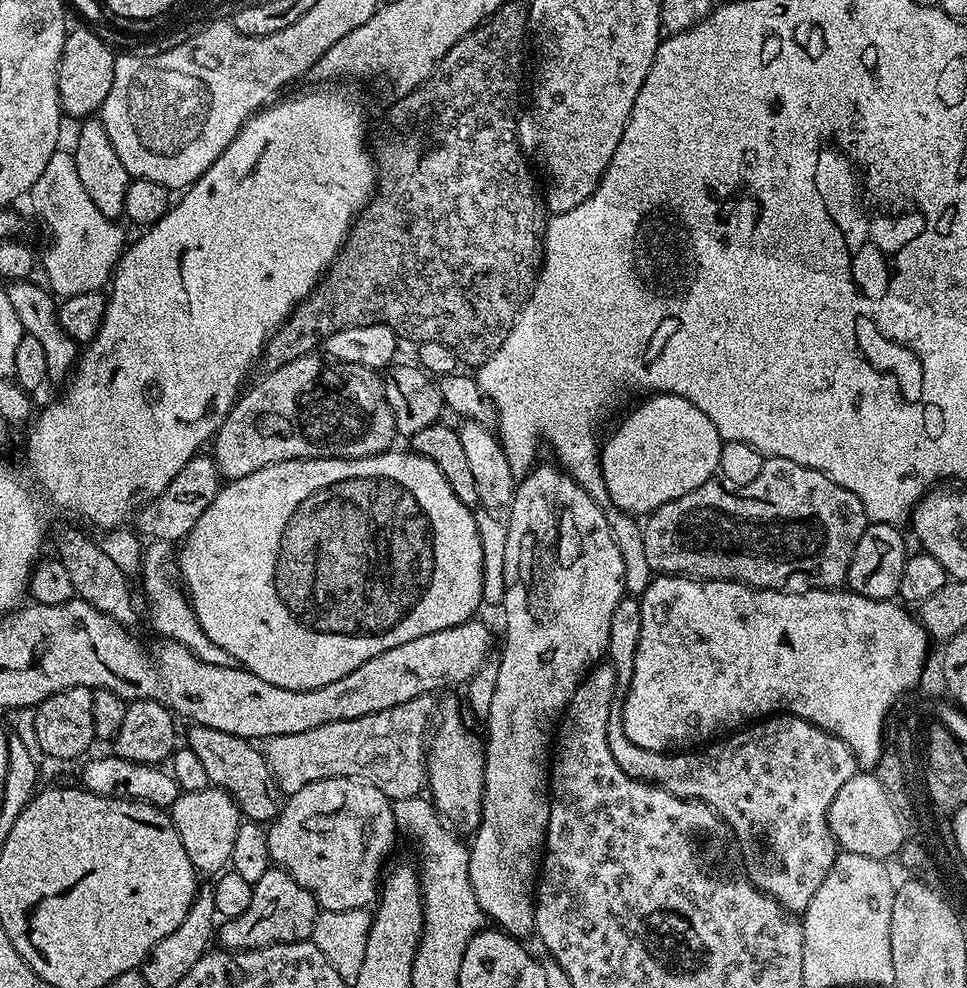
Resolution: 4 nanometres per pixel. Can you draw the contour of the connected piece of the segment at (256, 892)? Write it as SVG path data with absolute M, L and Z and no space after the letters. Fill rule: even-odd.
M275 866L266 870L262 878L252 885L252 897L245 912L232 919L225 919L218 928L218 944L224 950L244 952L247 948L265 948L271 944L293 944L311 937L318 905L316 899L282 868Z

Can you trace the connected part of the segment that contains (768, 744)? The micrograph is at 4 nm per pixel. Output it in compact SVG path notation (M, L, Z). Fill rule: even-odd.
M777 714L771 718L761 719L751 726L745 726L733 731L731 734L709 743L703 750L681 750L673 754L670 752L642 750L642 746L632 744L630 738L626 738L624 724L621 720L612 718L608 721L608 745L610 746L610 754L614 754L614 762L618 762L618 766L622 766L622 770L627 776L632 776L636 780L647 780L651 783L659 784L661 788L666 789L670 794L680 796L684 800L699 800L701 804L707 804L708 807L713 808L724 819L725 824L728 825L735 843L736 840L740 843L740 848L744 851L744 856L748 859L749 866L752 867L752 872L750 871L752 883L761 892L765 892L770 898L778 901L781 908L789 914L803 914L808 909L810 898L814 898L814 894L818 894L818 886L822 886L826 874L830 874L838 855L838 845L832 836L831 830L828 829L830 802L834 802L834 794L838 794L838 790L842 790L842 786L846 786L846 782L850 782L850 778L857 775L858 772L858 765L850 746L846 746L846 742L842 742L839 736L830 734L826 730L819 728L818 725L811 724L808 720L803 720L797 716Z

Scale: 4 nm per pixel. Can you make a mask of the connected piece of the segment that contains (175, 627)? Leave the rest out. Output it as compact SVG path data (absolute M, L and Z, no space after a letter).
M152 542L147 545L143 553L142 573L144 572L144 596L148 599L148 616L152 619L152 628L161 632L164 640L176 640L186 645L202 662L210 662L214 666L232 664L233 659L222 646L210 642L204 636L202 626L192 609L192 602L188 599L185 589L178 583L177 577L168 567L174 564L174 548L168 542Z

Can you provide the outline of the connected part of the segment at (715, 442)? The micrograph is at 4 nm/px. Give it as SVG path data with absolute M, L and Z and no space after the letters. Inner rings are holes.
M669 392L649 395L633 412L624 416L624 421L617 426L600 445L600 473L608 491L608 500L613 509L627 512L636 518L647 517L656 508L682 494L698 490L707 480L717 475L720 467L721 438L714 422L694 402L686 402L681 396L671 396Z

